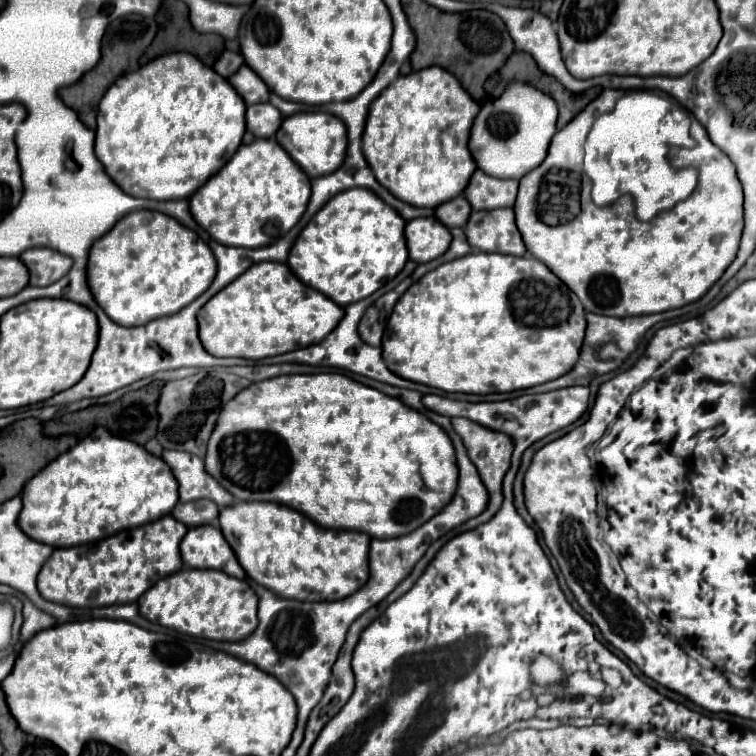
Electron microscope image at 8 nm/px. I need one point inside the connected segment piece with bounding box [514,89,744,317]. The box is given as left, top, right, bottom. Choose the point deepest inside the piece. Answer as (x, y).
(617, 265)

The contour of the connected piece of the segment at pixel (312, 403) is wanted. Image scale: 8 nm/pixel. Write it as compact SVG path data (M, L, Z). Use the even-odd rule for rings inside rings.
M340 373L280 375L252 383L222 407L206 457L210 473L238 501L274 501L298 509L326 529L398 537L434 517L456 493L454 447L440 425L400 399Z

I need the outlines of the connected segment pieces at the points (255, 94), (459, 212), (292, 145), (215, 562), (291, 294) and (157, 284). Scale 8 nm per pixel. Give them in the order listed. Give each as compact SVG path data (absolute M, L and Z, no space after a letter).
M242 65L232 77L228 77L228 81L230 81L230 85L234 85L236 93L242 97L242 101L246 105L266 103L270 97L266 83L248 65Z
M460 195L452 201L446 201L446 203L438 205L434 215L436 215L438 221L442 221L442 225L452 229L452 227L464 227L468 217L470 217L470 211L472 211L470 203Z
M296 113L282 121L276 141L290 153L290 157L300 165L300 169L310 177L322 177L326 173L334 173L338 165L342 165L346 155L346 127L338 117L332 117L330 113Z
M212 525L190 527L180 543L184 567L192 569L218 569L232 577L244 579L246 573L238 565L238 559L226 543L222 531Z
M258 263L198 311L198 337L214 357L264 359L322 341L342 315L340 305L300 283L284 263Z
M150 209L122 217L88 253L88 285L94 301L122 327L146 325L152 319L178 313L202 295L216 275L212 249L176 219Z

